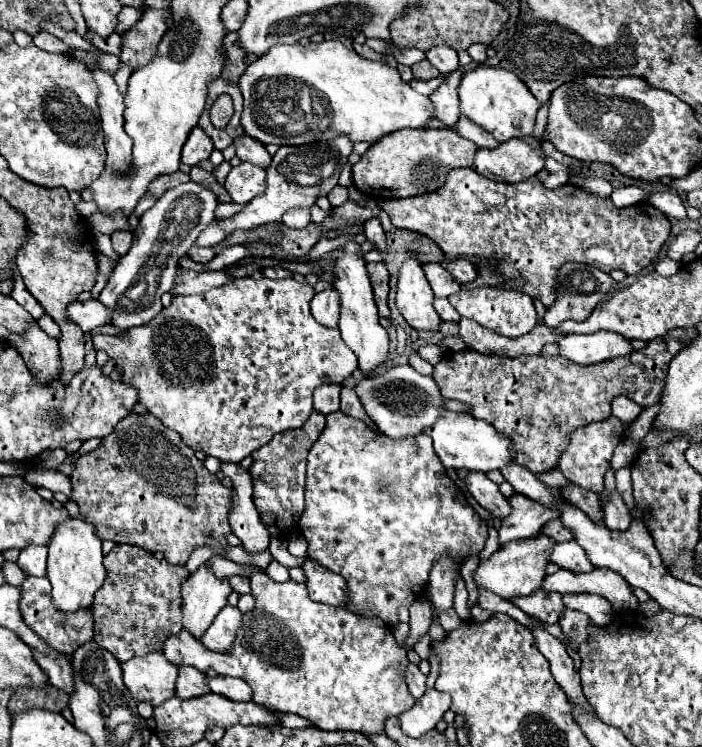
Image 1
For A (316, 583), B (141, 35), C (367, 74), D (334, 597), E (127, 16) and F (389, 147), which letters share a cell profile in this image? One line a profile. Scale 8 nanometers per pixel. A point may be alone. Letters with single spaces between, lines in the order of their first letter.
A D
B
C
E
F

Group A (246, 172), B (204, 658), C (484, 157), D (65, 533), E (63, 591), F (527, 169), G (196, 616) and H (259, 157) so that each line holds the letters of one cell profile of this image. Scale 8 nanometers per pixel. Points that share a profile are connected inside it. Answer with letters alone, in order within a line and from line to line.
A
B
C F
D E
G
H

